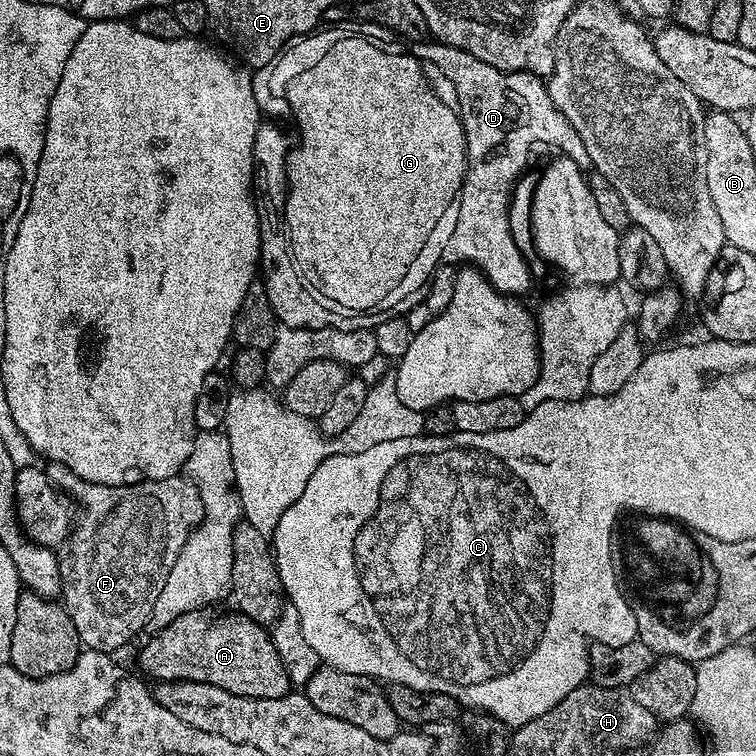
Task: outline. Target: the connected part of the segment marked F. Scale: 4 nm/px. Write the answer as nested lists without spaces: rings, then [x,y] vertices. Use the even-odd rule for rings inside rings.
[[[49,463],[46,471],[54,487],[72,497],[78,505],[78,523],[68,535],[59,557],[62,603],[85,649],[116,654],[123,644],[130,643],[140,631],[145,631],[150,610],[154,610],[154,602],[162,586],[166,586],[166,578],[182,546],[204,517],[204,503],[194,482],[184,474],[165,480],[144,480],[141,484],[106,486],[86,482],[78,478],[74,470],[61,464]]]

